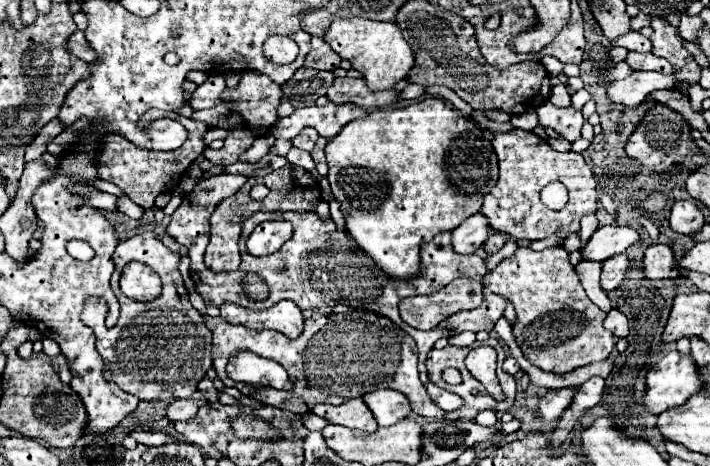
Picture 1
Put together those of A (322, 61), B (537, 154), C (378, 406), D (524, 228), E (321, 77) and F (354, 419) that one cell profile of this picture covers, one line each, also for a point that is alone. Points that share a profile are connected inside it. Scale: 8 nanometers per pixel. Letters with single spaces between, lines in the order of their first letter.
A
B D
C
E
F

